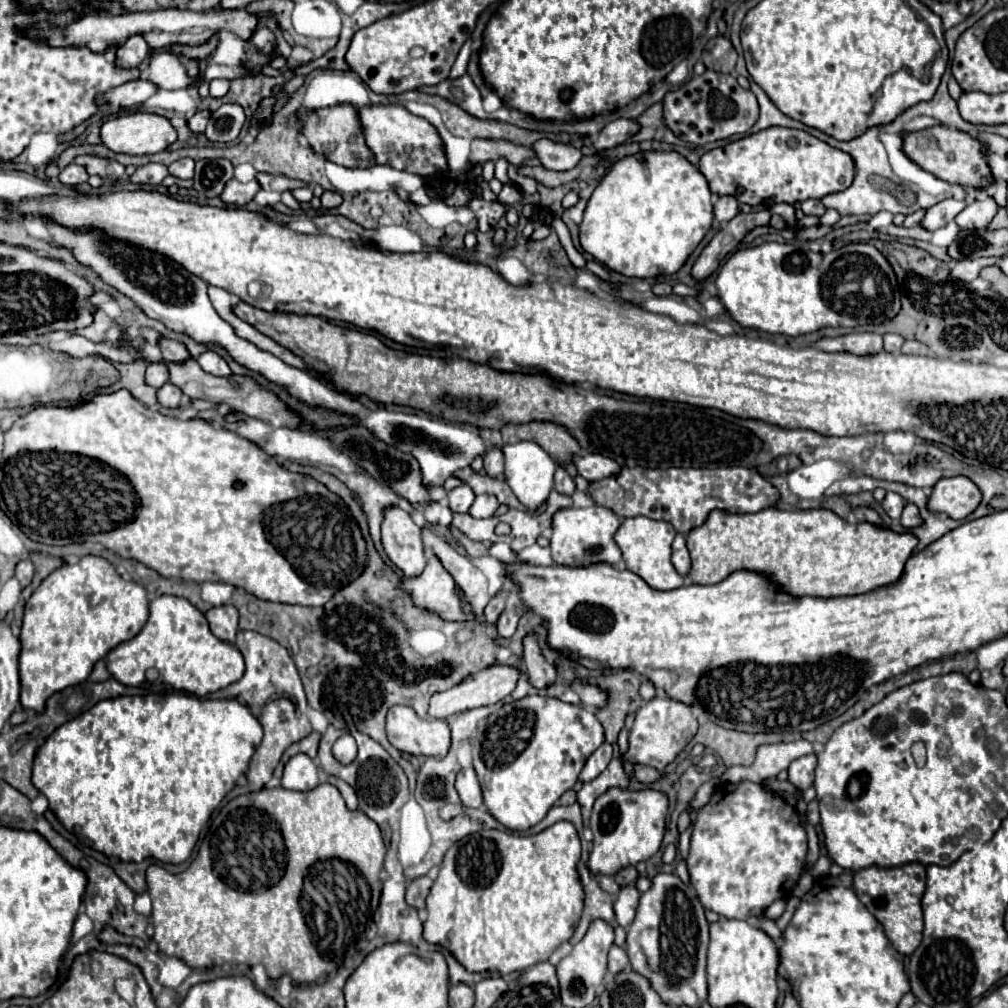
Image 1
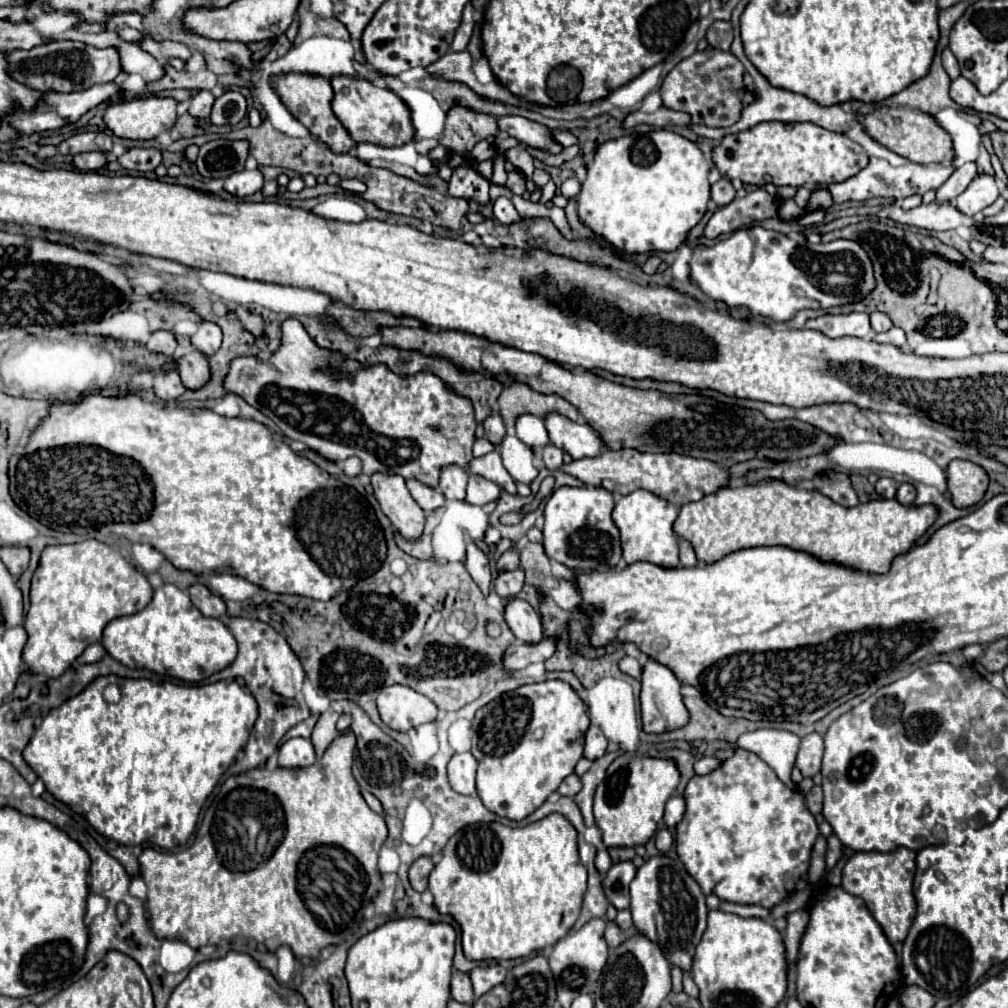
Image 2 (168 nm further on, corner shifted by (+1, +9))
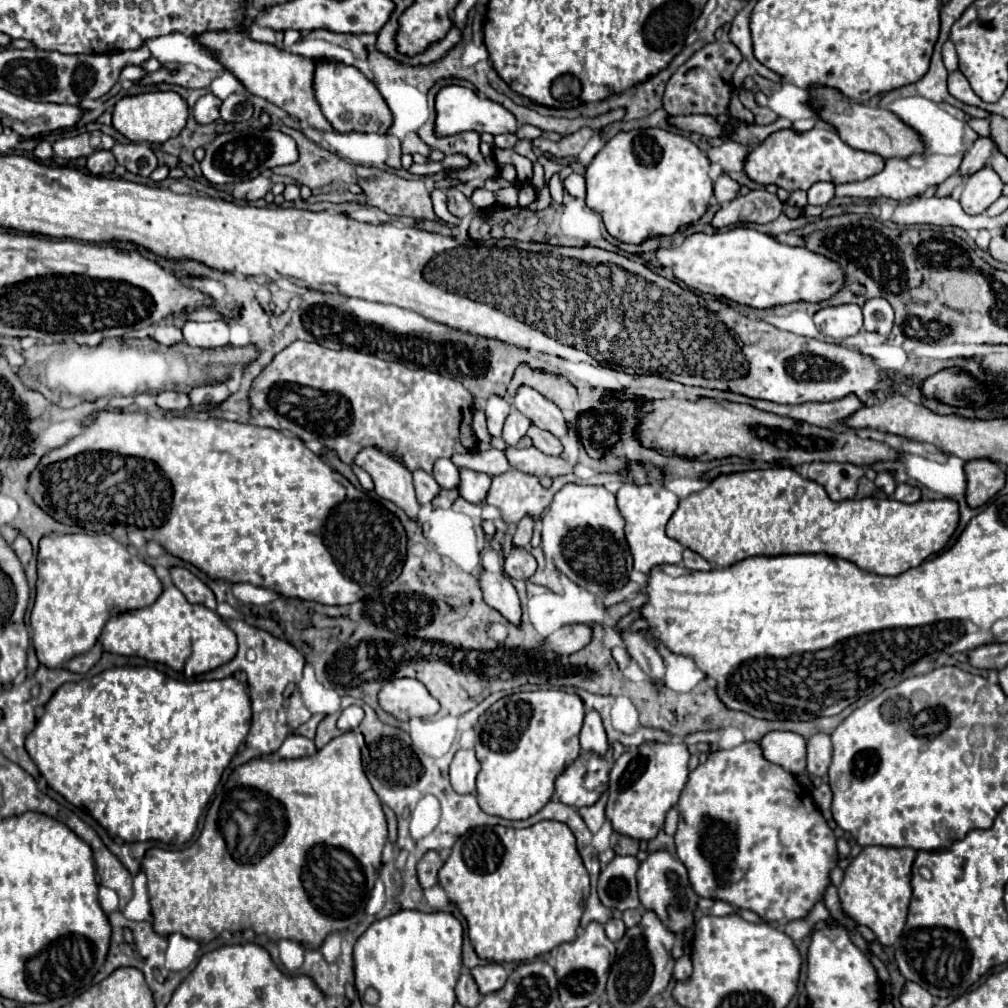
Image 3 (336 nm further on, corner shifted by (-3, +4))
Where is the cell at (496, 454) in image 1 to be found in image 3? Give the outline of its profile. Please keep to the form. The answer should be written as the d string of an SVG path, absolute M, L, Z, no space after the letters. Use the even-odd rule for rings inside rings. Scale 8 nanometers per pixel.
M490 397L486 401L486 417L488 417L488 431L492 437L502 435L504 421L510 413L510 403L504 397Z

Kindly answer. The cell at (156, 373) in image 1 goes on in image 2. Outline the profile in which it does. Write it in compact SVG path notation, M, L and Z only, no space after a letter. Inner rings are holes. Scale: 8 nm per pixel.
M156 330L156 332L152 332L146 346L150 352L162 352L162 354L172 356L176 352L176 338L168 330Z

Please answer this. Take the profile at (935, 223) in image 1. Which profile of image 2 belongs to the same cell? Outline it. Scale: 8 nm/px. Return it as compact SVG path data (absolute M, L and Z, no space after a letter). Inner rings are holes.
M968 162L960 168L956 168L952 172L952 176L938 188L938 194L936 194L936 200L938 202L948 202L952 198L956 198L960 192L966 190L966 186L978 176L978 166L974 162Z

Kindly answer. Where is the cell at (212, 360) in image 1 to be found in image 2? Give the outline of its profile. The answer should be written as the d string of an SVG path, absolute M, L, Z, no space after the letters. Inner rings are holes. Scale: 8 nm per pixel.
M202 320L202 322L198 324L196 334L192 334L190 340L192 340L192 344L194 344L202 354L210 356L210 354L214 354L214 352L220 348L220 342L222 342L222 330L220 330L218 324Z

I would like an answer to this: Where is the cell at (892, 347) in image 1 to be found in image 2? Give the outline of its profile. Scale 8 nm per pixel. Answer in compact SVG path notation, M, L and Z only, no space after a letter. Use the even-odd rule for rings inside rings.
M872 312L870 314L870 324L874 332L886 332L892 328L892 320L888 318L886 312Z

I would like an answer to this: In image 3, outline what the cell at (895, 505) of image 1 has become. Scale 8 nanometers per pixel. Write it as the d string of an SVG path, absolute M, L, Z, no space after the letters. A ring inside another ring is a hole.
M884 471L884 473L878 473L878 477L876 477L874 483L876 483L876 487L882 489L888 497L896 491L896 481L894 481L894 477L892 477L890 473L886 473L886 471Z

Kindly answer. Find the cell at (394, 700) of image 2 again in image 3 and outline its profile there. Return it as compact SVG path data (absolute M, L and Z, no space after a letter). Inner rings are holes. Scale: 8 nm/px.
M408 677L388 681L378 695L378 703L398 721L408 721L412 717L434 717L440 711L440 703L426 691L426 687Z

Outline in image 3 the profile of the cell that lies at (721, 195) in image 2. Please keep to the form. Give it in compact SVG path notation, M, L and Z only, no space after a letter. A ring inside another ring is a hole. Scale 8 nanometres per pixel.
M726 173L720 175L718 181L714 183L714 197L716 197L716 201L718 201L720 205L726 205L726 203L730 203L732 199L736 199L738 191L740 191L740 185L738 185L736 181L732 181Z

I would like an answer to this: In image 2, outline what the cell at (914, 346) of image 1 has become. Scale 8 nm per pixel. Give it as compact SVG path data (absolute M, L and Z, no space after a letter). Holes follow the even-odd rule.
M892 326L888 332L878 332L878 334L874 334L874 338L872 338L872 340L880 342L880 344L894 344L894 346L902 346L902 344L906 342L906 336L904 336L904 332L902 332L900 328Z

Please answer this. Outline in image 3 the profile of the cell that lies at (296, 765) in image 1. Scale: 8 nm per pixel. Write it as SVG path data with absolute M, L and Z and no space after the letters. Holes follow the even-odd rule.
M288 735L282 747L278 749L278 755L282 759L302 759L302 757L312 757L314 753L316 753L314 741L300 735Z

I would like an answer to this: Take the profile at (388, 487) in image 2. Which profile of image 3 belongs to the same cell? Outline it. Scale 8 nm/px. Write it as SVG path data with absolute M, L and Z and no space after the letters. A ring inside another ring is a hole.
M362 449L354 463L362 467L374 481L374 491L378 497L392 501L400 507L412 521L418 521L420 505L412 487L412 473L400 465L394 457L380 453L380 449Z

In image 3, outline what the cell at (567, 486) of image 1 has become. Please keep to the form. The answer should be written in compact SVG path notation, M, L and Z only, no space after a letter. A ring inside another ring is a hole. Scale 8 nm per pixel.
M534 425L530 427L528 437L534 441L534 447L536 447L536 449L540 449L542 453L546 453L546 455L550 455L550 457L560 457L562 449L564 449L562 443L560 443L560 439L552 437L550 433L544 433L542 429L536 429Z

